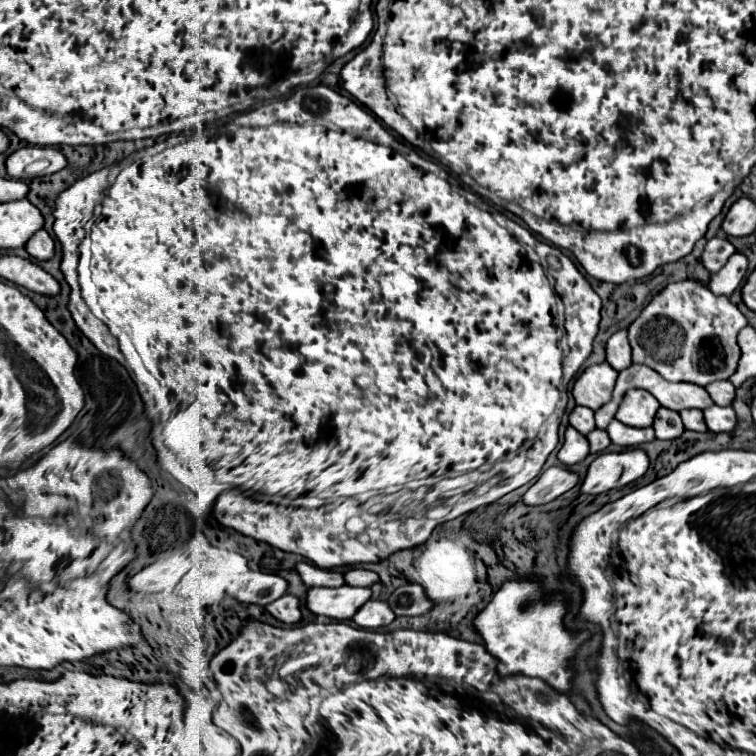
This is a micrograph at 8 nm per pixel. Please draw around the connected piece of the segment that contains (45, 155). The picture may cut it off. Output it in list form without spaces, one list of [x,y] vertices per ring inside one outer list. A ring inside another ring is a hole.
[[[28,145],[14,151],[6,159],[8,175],[14,179],[34,179],[42,175],[52,175],[68,165],[66,157],[54,147]]]

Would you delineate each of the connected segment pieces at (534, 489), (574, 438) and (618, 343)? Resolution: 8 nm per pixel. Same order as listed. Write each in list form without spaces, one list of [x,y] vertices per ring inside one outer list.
[[[548,467],[538,481],[524,493],[526,505],[544,505],[570,491],[578,483],[578,475],[564,467]]]
[[[566,427],[564,433],[564,445],[558,451],[558,459],[562,465],[574,465],[584,461],[584,457],[590,453],[588,441],[584,435],[580,435],[574,427]]]
[[[616,331],[608,343],[606,343],[606,361],[616,369],[622,371],[632,365],[632,355],[630,355],[630,343],[628,343],[628,331]]]

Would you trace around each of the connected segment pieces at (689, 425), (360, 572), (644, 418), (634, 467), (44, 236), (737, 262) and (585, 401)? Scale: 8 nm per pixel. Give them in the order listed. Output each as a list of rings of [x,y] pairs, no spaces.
[[[682,409],[680,417],[684,421],[684,427],[690,431],[706,431],[706,423],[700,409]]]
[[[350,569],[344,573],[344,579],[348,585],[354,585],[354,587],[372,587],[374,583],[380,581],[380,575],[368,569]]]
[[[630,389],[620,403],[616,419],[630,427],[650,427],[658,409],[660,403],[652,393],[644,389]]]
[[[642,449],[602,453],[590,463],[580,491],[598,495],[610,489],[620,489],[642,477],[648,469],[648,463],[650,461]]]
[[[40,229],[40,231],[26,243],[26,251],[28,251],[34,259],[48,261],[48,259],[54,257],[54,239],[52,239],[44,229]]]
[[[734,253],[730,261],[710,277],[710,291],[716,295],[732,295],[748,273],[748,259],[742,253]]]
[[[608,363],[588,367],[578,377],[578,381],[574,383],[574,389],[572,389],[576,403],[590,407],[594,411],[600,409],[602,405],[606,405],[610,401],[616,377],[618,377],[618,373],[614,369],[610,369]]]

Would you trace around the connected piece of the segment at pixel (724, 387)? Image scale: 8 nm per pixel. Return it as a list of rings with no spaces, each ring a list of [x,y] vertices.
[[[714,381],[714,383],[706,385],[706,391],[714,399],[714,403],[722,405],[722,407],[732,405],[736,399],[736,387],[730,385],[730,381]]]

